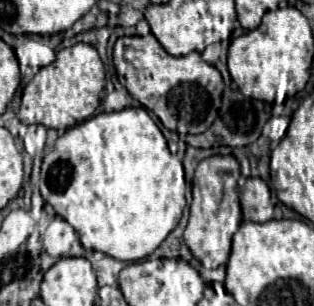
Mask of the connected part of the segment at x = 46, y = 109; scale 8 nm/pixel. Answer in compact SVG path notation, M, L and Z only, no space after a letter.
M73 44L57 52L57 60L41 68L23 88L19 120L23 124L45 124L47 128L65 130L91 118L101 104L99 94L105 88L105 68L97 50L89 44Z

